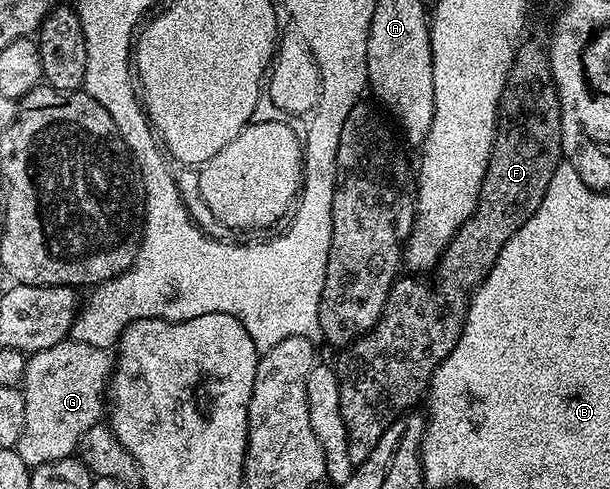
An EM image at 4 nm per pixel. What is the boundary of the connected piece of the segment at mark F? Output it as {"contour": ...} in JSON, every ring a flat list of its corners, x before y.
{"contour":[[522,40,520,44,516,46,515,57,518,63,514,63,509,66,509,74,505,80,505,86,503,87,503,95,499,99,497,104,497,127,493,131,493,150,489,156,489,162,485,168,485,174,481,180,481,190,477,196,477,206,473,209,473,216,469,217,457,229,457,234,449,241,449,244,443,254,443,258,439,263,439,270,441,269,441,281,445,286,442,289,432,289,425,281,420,281,420,276,417,275,405,275,400,279,394,280,393,286,389,288,389,298,385,301,385,312,381,314,381,318,375,323,375,327,369,333,365,333,354,341,352,345,348,346,347,352,349,353,345,357,345,362,339,365,339,376,341,378,341,386,339,387,339,407,341,408,341,414,343,415,343,423,347,427,347,452,351,455,351,463,354,467,361,465,371,455,371,451,375,451,377,444,383,439,383,435,389,428,395,424,400,417,406,416,407,411,414,408,413,405,417,400,426,396,429,382,433,380,433,372,440,365,443,358,447,354,452,353,453,349,457,346,457,340,461,334,461,329,465,326,465,315,467,312,467,297,460,293,457,289,466,289,466,291,472,290,478,283,484,282,489,276,491,267,496,265,499,258,502,256,505,244,512,242,516,238,517,232,523,227,529,219,532,218,536,209,540,205,540,201,544,195,549,191,549,184,551,183,551,175,555,175,558,165,562,164,563,154,561,152,561,104,559,103,559,95,557,94,557,88,555,87,555,79,551,75,551,64,549,62,548,48,543,44,540,45,537,41,525,41]]}

